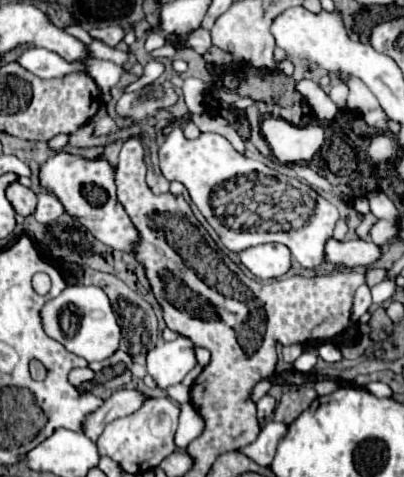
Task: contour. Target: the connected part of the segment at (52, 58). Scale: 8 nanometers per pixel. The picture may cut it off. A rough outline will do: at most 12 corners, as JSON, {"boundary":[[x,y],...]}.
{"boundary":[[30,45],[18,65],[42,79],[84,71],[48,49]]}

